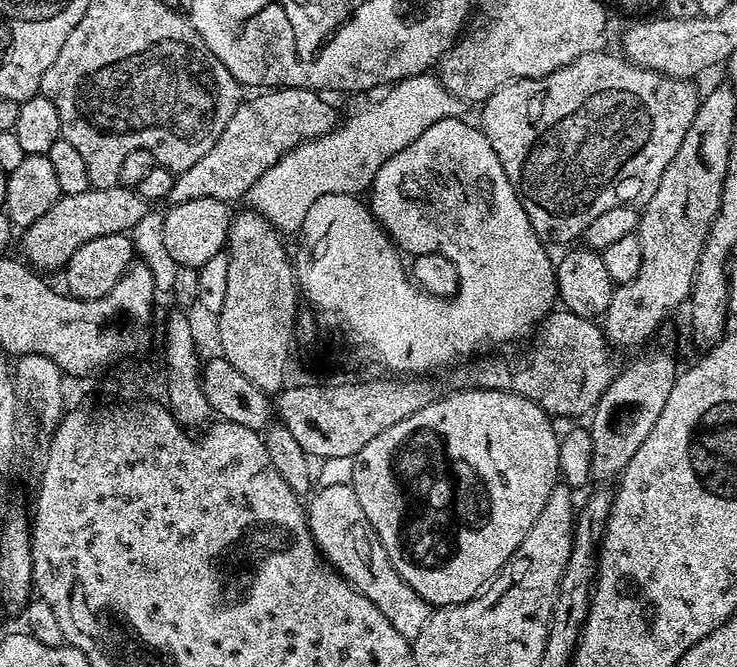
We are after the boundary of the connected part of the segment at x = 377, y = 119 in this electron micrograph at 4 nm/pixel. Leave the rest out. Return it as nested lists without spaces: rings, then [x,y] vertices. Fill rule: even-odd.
[[[432,74],[408,76],[405,80],[397,80],[385,92],[388,93],[381,100],[376,100],[365,108],[354,109],[345,120],[343,117],[332,131],[314,137],[312,140],[305,140],[297,148],[287,152],[274,166],[267,168],[248,191],[246,200],[247,203],[252,203],[249,204],[251,211],[267,218],[281,234],[299,233],[310,206],[314,206],[318,198],[326,194],[359,197],[367,193],[372,187],[372,179],[376,177],[378,170],[382,170],[384,163],[398,150],[410,146],[410,142],[414,142],[414,138],[418,138],[418,134],[426,130],[426,126],[461,115],[462,101],[454,94],[450,94],[450,90],[441,86],[439,79]]]

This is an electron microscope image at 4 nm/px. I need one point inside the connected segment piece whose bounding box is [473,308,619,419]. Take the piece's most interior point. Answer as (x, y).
(567, 373)

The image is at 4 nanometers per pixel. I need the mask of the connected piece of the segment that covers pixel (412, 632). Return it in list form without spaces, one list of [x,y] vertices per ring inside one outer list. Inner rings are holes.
[[[351,484],[320,486],[311,496],[312,501],[306,504],[308,531],[312,533],[312,539],[326,557],[327,563],[348,583],[366,594],[366,598],[370,598],[370,602],[374,602],[374,606],[378,606],[378,610],[390,618],[390,624],[394,630],[398,630],[398,634],[402,634],[409,642],[416,640],[418,634],[422,634],[422,626],[426,626],[432,617],[433,605],[427,604],[398,574],[378,534],[370,526]]]

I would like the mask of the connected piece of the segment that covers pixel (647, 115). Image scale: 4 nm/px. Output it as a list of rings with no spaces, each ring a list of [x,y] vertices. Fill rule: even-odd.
[[[601,50],[582,54],[574,58],[574,62],[545,76],[539,76],[533,80],[512,80],[498,90],[494,90],[494,94],[490,94],[490,98],[485,100],[479,109],[481,112],[478,124],[488,139],[489,146],[494,150],[494,154],[498,154],[498,162],[502,162],[502,170],[506,170],[506,178],[510,178],[510,186],[514,186],[530,218],[530,226],[537,236],[549,245],[568,243],[571,245],[583,237],[584,231],[588,229],[590,222],[594,222],[594,218],[598,218],[598,214],[603,214],[604,211],[619,204],[629,203],[636,206],[641,202],[647,202],[654,194],[654,190],[658,190],[662,170],[666,170],[674,154],[678,154],[678,146],[682,146],[682,138],[686,138],[686,130],[690,130],[690,122],[694,122],[694,114],[700,105],[702,96],[701,93],[696,93],[694,85],[696,84],[691,79],[678,80],[662,72],[656,72],[654,69],[632,64],[631,61],[625,60],[623,55],[611,56],[608,50]]]

